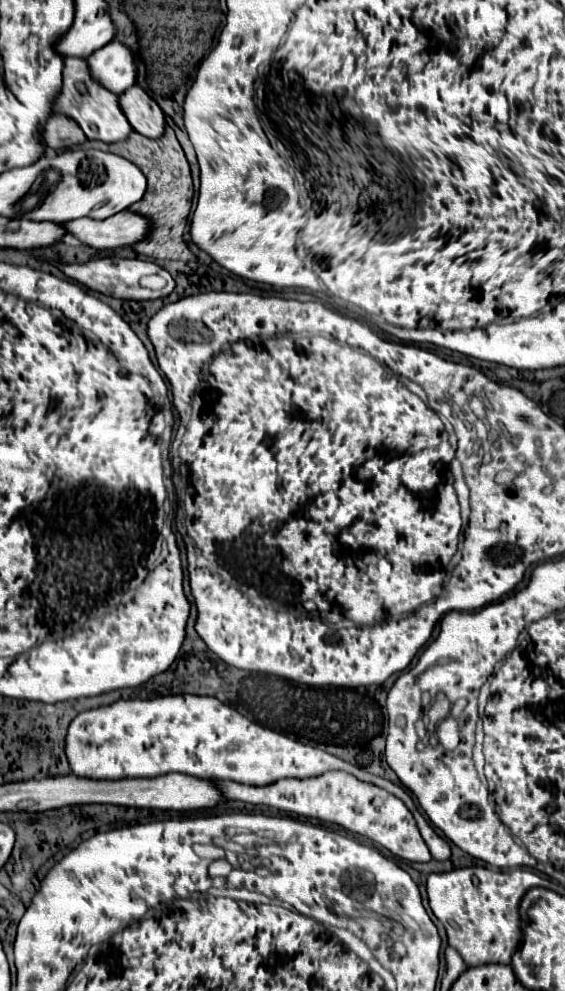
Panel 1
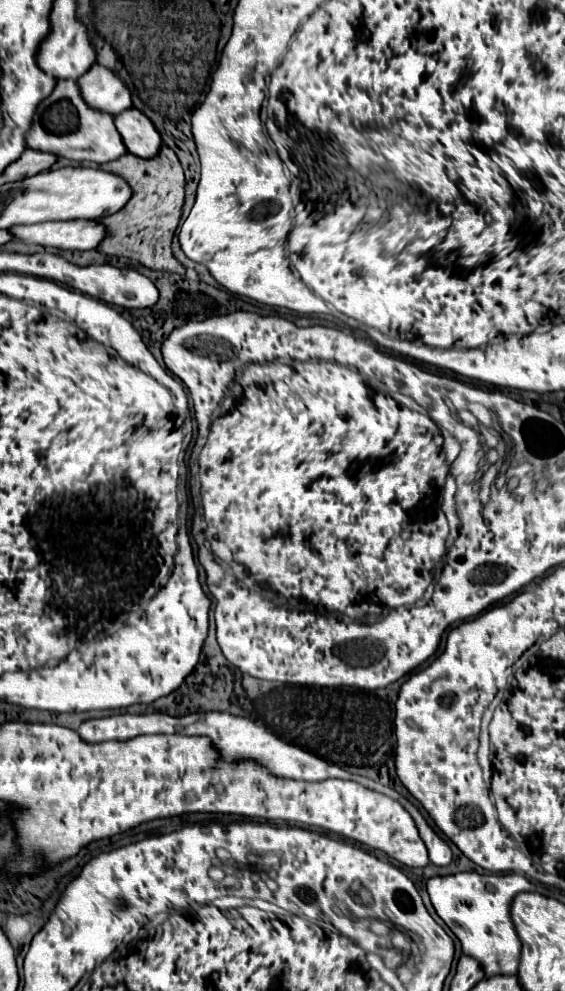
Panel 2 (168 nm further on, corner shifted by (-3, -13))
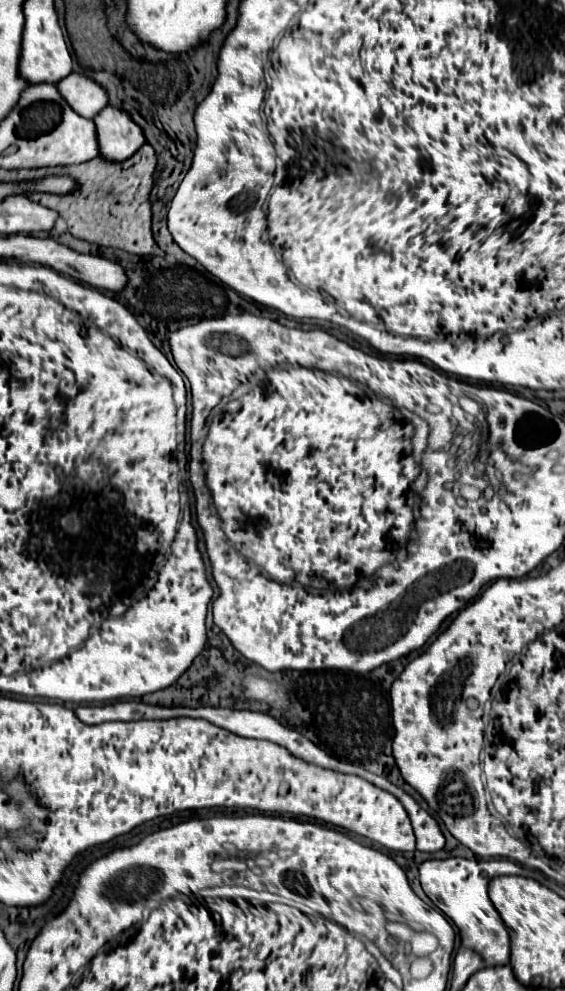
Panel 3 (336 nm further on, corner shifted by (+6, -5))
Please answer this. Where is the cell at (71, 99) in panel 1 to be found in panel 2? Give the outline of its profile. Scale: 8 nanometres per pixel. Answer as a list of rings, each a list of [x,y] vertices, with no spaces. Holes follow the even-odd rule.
[[[58,81],[54,91],[38,105],[32,127],[26,135],[26,149],[52,153],[56,157],[64,157],[70,161],[92,161],[92,163],[108,163],[126,153],[126,147],[114,127],[114,117],[106,115],[102,111],[90,109],[78,89],[78,83]],[[76,109],[78,109],[78,121],[76,121]]]

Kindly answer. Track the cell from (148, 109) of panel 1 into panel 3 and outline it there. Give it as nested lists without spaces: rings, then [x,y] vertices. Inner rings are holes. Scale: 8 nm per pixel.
[[[107,105],[93,121],[99,135],[99,151],[111,161],[125,161],[145,145],[143,131],[127,111]]]

